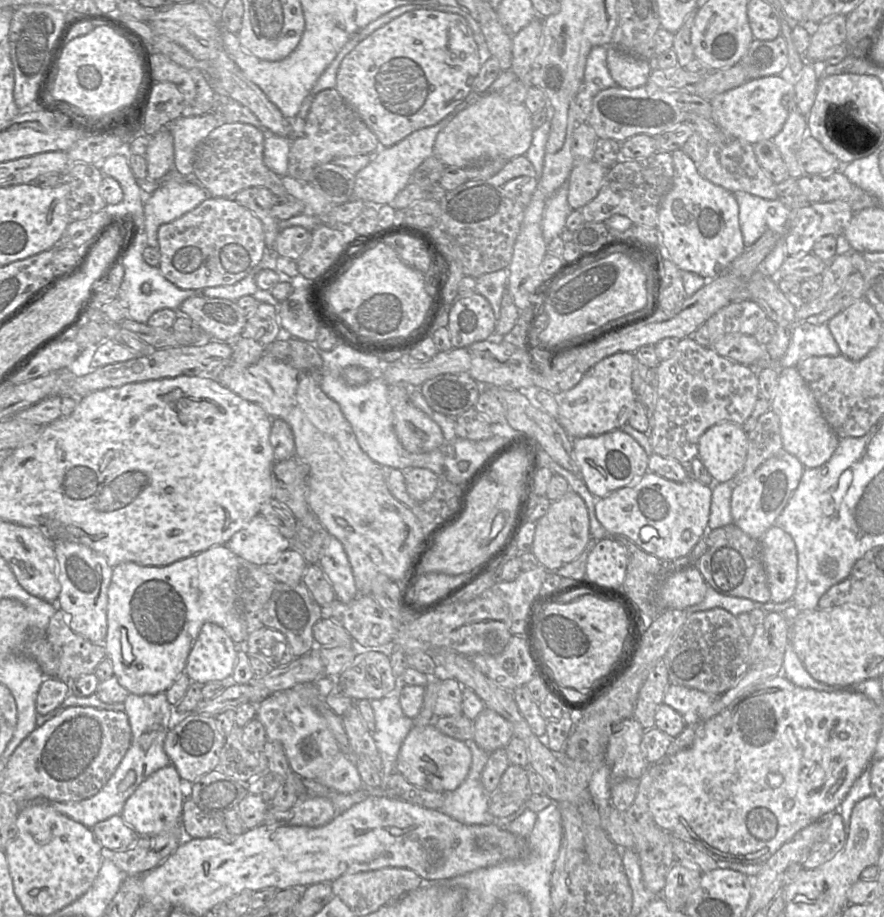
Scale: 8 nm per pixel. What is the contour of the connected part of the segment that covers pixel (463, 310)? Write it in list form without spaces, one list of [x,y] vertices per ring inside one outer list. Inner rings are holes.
[[[479,293],[457,298],[450,306],[447,328],[453,348],[485,341],[495,332],[495,325],[492,307]]]

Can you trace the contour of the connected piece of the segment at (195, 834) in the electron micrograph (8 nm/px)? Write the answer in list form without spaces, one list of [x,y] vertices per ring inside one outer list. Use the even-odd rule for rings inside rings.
[[[185,798],[182,824],[187,838],[212,837],[221,830],[223,820],[224,814],[205,813],[190,798]]]

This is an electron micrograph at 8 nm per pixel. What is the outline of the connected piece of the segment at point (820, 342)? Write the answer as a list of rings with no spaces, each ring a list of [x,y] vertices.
[[[806,322],[796,323],[788,349],[784,356],[773,364],[777,369],[795,367],[797,363],[810,356],[839,356],[841,351],[827,324],[813,325]]]

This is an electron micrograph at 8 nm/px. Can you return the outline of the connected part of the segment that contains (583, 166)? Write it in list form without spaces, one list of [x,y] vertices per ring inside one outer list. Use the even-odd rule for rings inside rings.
[[[594,159],[588,162],[575,162],[568,178],[567,201],[571,210],[581,209],[593,200],[610,168]]]

